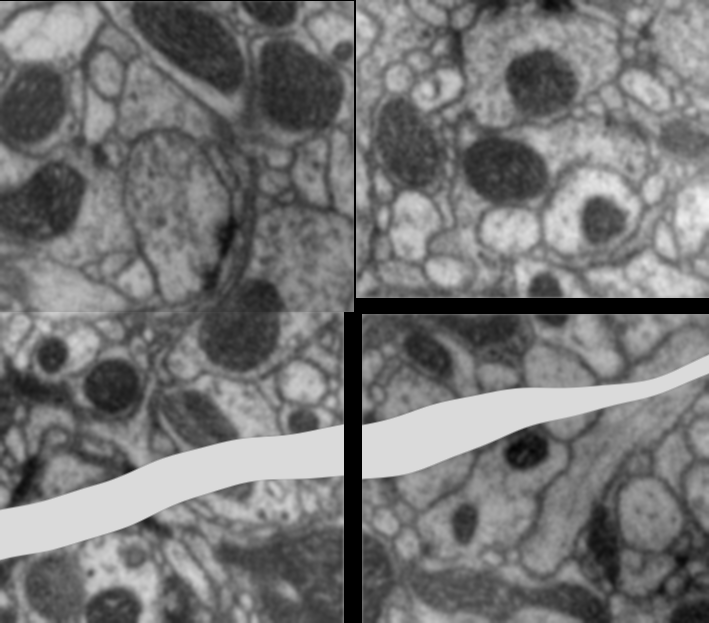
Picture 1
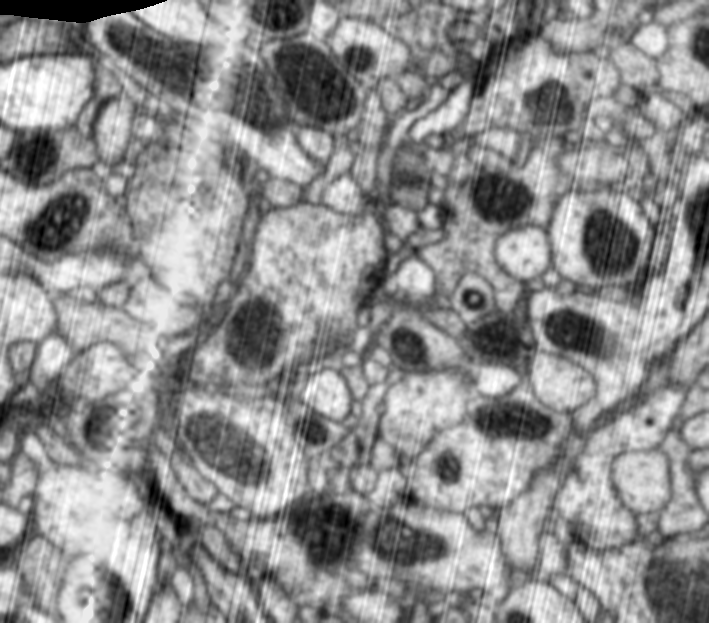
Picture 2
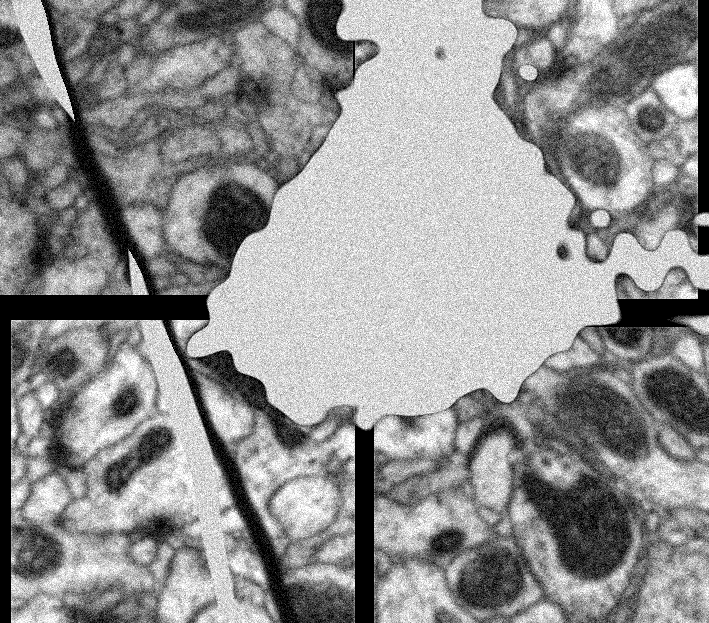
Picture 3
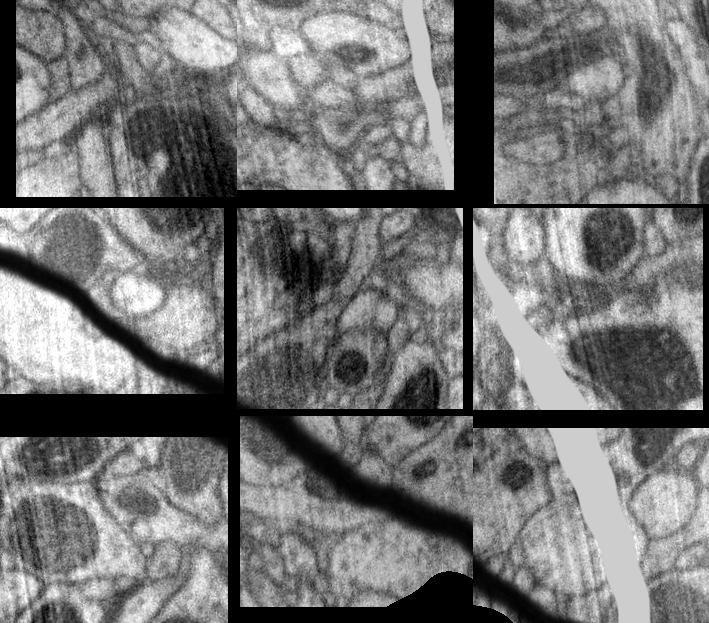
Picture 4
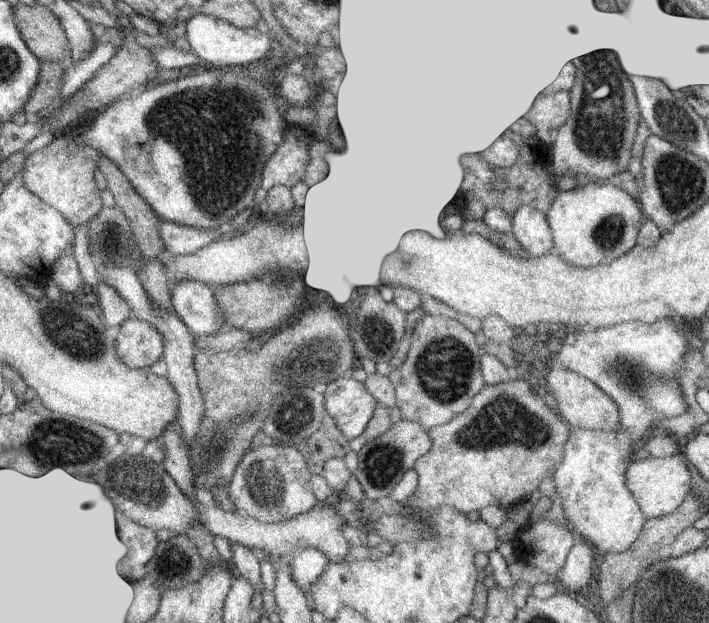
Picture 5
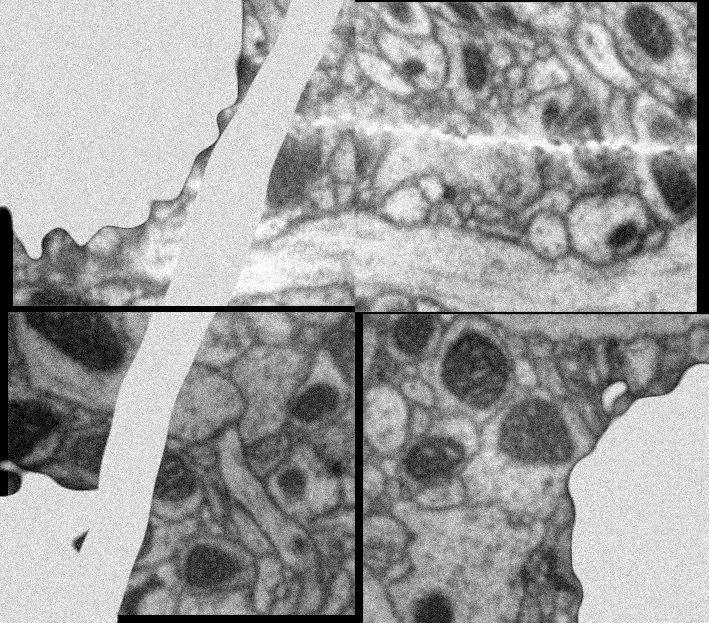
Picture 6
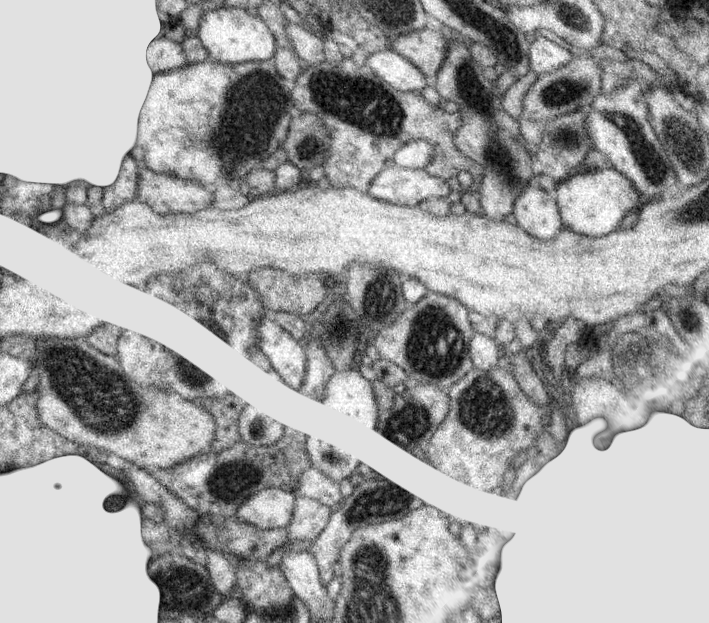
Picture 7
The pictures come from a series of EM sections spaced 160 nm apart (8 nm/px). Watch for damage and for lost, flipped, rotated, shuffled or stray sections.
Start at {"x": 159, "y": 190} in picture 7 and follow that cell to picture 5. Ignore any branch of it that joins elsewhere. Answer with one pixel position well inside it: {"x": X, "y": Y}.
{"x": 145, "y": 224}

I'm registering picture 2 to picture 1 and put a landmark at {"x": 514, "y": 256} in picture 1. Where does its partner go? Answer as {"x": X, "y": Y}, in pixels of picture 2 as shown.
{"x": 520, "y": 282}

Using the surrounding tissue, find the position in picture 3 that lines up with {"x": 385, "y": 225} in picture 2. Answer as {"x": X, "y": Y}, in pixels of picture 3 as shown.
{"x": 37, "y": 198}

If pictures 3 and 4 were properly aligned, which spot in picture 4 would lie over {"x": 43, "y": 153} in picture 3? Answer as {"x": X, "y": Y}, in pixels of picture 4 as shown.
{"x": 364, "y": 179}

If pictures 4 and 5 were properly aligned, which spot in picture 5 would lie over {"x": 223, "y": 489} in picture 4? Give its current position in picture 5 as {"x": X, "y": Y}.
{"x": 230, "y": 487}

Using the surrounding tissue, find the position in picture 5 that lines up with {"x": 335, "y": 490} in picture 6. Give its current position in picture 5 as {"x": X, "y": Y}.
{"x": 304, "y": 493}

